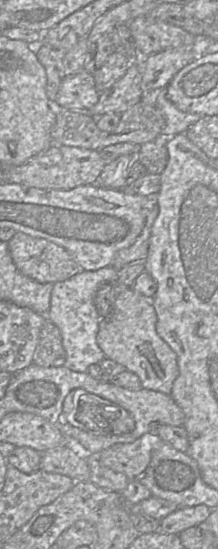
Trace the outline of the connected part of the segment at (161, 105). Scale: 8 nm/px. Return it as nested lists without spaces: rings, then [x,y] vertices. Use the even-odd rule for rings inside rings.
[[[167,89],[145,92],[142,101],[154,104],[164,115],[166,124],[161,134],[168,135],[168,142],[177,134],[185,133],[202,115],[179,110],[167,97]]]

